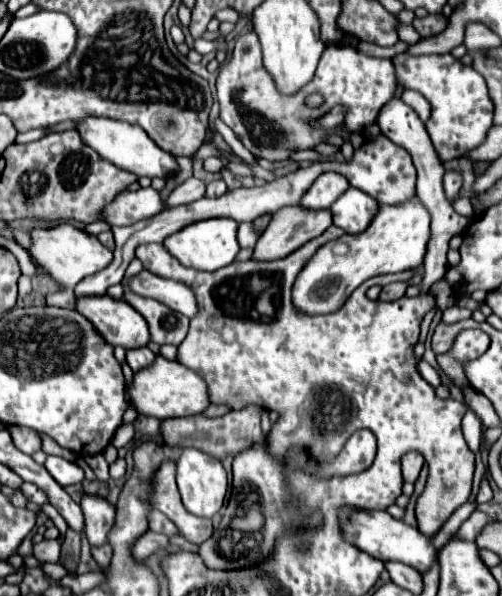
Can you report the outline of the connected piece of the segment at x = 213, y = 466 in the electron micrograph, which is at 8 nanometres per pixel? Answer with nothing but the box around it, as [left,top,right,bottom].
[177,447,227,517]

